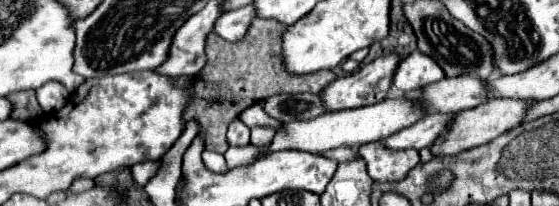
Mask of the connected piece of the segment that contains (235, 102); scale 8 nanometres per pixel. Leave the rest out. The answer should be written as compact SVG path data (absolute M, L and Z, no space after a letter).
M254 18L246 36L238 42L228 42L218 34L210 34L206 42L208 64L190 80L190 104L184 110L184 122L196 120L200 124L200 136L204 138L204 146L212 148L214 152L224 154L228 150L226 144L226 130L232 120L236 120L248 106L268 98L270 94L298 94L310 92L318 94L326 84L336 78L332 70L320 70L318 74L308 76L294 76L286 74L280 66L280 48L282 48L282 32L286 26Z

